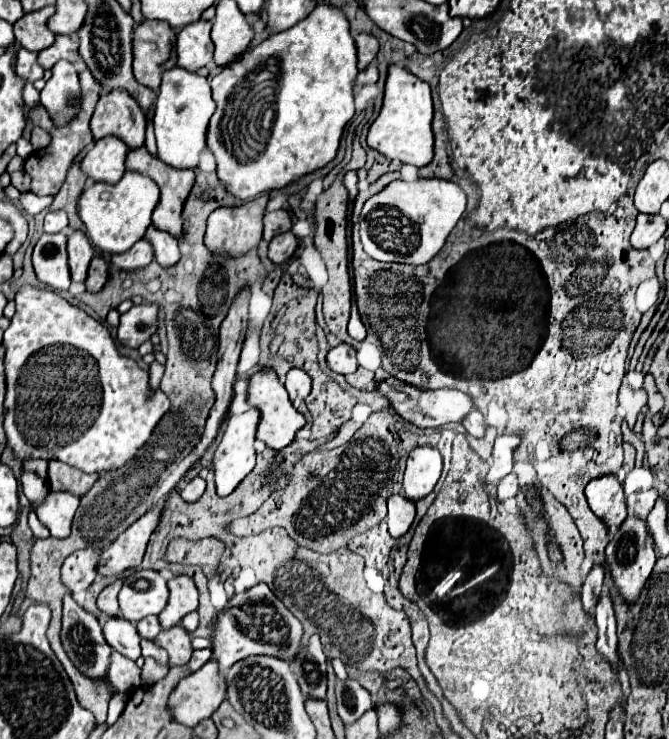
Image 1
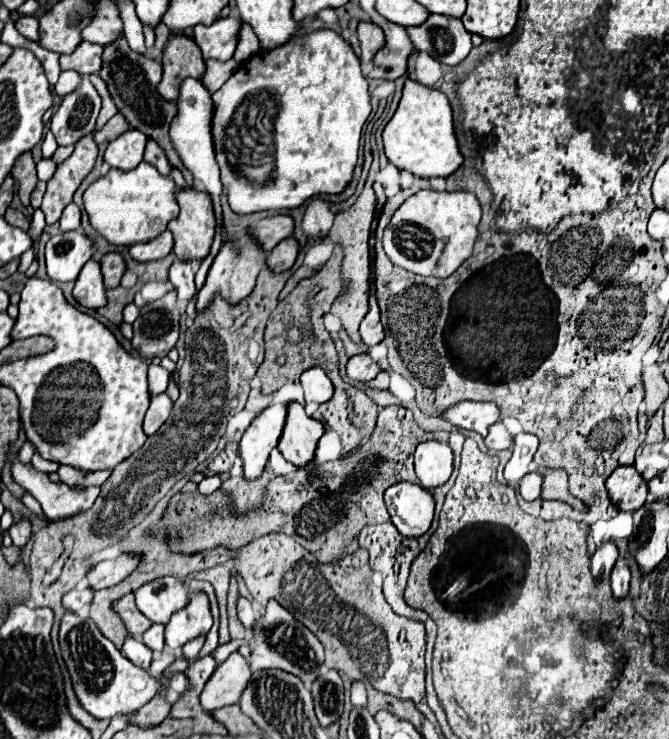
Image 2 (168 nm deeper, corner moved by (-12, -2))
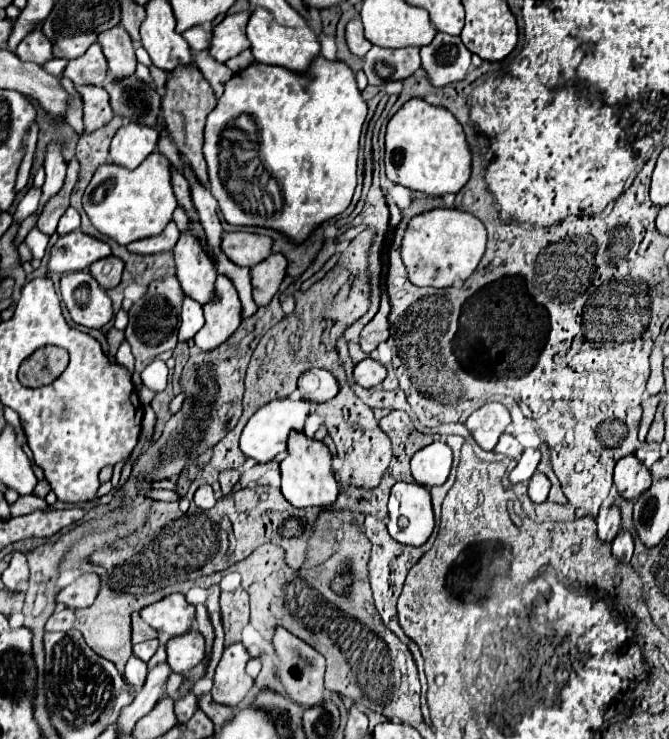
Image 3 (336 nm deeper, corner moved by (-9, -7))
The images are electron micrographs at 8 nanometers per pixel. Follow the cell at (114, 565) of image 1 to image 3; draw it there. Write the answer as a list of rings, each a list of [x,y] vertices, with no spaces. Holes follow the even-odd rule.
[[[83,574],[81,578],[77,578],[75,582],[71,582],[67,588],[63,588],[57,594],[57,602],[69,606],[69,608],[87,608],[89,604],[93,604],[93,600],[97,598],[101,586],[101,576],[93,574]]]

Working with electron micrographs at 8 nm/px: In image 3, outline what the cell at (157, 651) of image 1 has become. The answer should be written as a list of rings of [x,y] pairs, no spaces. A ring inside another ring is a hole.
[[[189,690],[185,696],[179,696],[175,700],[175,714],[177,714],[177,722],[185,722],[193,716],[197,708],[197,696],[193,690]]]

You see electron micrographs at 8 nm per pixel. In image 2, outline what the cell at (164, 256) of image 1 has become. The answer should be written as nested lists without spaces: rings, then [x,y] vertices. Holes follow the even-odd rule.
[[[174,261],[170,267],[170,283],[178,291],[178,297],[186,303],[190,303],[196,297],[196,285],[194,285],[194,269],[190,261]]]

